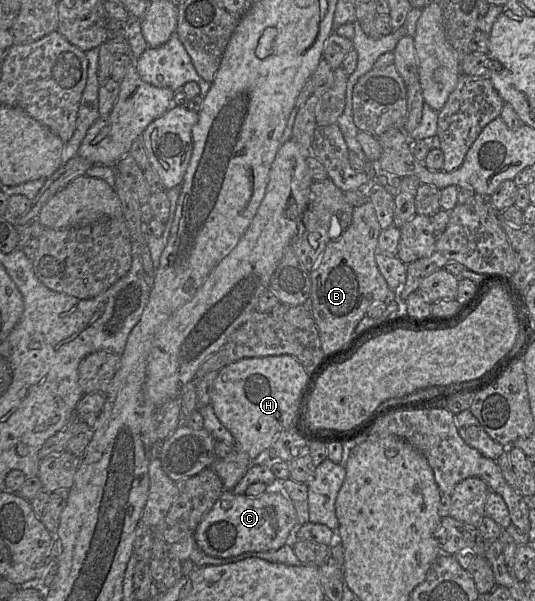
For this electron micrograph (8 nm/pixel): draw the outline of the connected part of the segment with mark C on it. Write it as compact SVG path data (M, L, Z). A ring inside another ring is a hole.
M224 490L212 509L199 523L194 539L198 547L207 555L230 558L246 552L277 551L287 544L298 527L297 513L293 503L282 491L266 491L260 496L248 497Z

